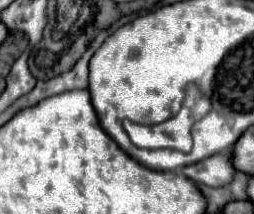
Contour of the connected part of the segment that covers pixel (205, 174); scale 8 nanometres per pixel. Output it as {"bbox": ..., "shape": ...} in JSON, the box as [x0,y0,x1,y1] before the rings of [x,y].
{"bbox":[183,151,235,187],"shape":[[[223,151],[223,153],[209,157],[209,159],[203,159],[201,163],[193,163],[189,167],[183,167],[183,173],[201,185],[223,187],[233,181],[235,167],[233,167],[231,153]]]}

